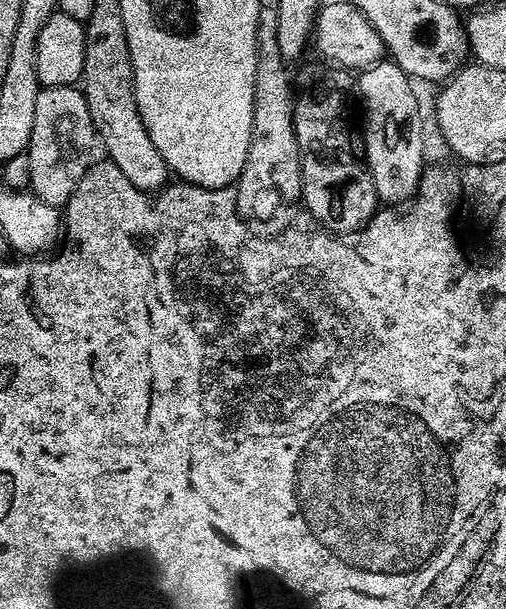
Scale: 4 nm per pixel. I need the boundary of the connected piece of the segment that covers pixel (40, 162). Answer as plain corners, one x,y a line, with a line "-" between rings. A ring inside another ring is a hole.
76,85
43,86
34,103
34,131
30,131
30,143
26,150
30,159
30,191
42,203
63,207
68,204
70,195
78,187
78,183
88,174
89,165
93,164
92,148
97,148
96,128
90,119
90,107
84,98
83,88

